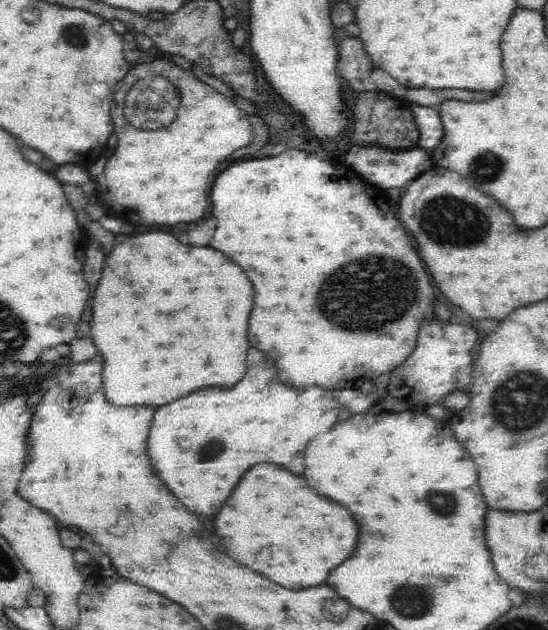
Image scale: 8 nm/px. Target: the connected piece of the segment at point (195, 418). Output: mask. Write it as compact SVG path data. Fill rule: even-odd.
M251 349L247 355L247 375L235 387L227 391L195 391L183 399L159 407L153 417L149 435L149 457L159 477L191 513L211 515L219 511L223 501L231 495L233 487L255 463L279 463L279 467L287 467L287 471L301 475L305 471L305 443L331 429L331 425L337 421L339 409L341 403L335 399L333 391L327 391L323 387L297 389L279 383L273 363L259 349Z

